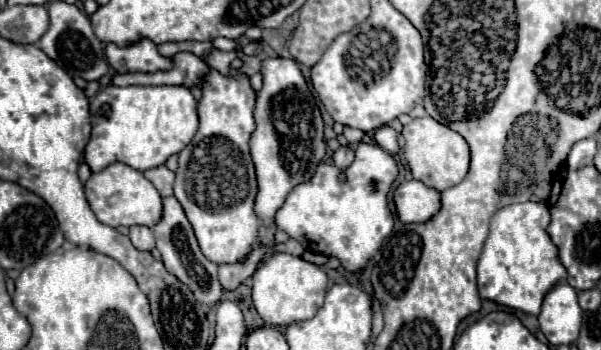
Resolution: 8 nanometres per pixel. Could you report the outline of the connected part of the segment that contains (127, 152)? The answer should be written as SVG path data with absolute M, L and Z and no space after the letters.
M110 84L90 100L90 140L84 150L84 162L92 172L102 172L114 162L128 164L138 172L162 166L172 154L184 150L198 130L196 100L192 92L184 86L114 86Z

